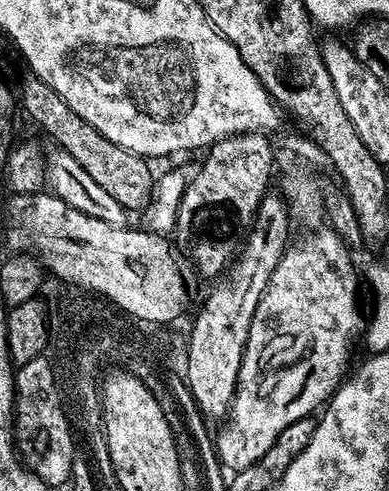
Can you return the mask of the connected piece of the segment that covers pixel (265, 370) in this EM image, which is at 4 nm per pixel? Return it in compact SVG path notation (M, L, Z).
M325 229L325 231L312 232L295 251L294 248L287 250L286 254L282 256L280 265L276 265L276 269L260 297L260 305L256 305L256 313L252 317L252 329L248 333L248 341L246 342L244 357L242 358L240 373L238 374L238 384L234 390L234 400L230 402L230 414L226 416L221 424L221 427L223 426L222 432L216 435L218 458L221 459L221 464L227 472L238 471L237 473L245 473L255 465L261 464L265 460L262 458L273 449L274 442L293 423L300 422L313 407L319 406L318 408L321 408L343 382L344 376L347 374L346 366L350 363L350 350L353 349L354 342L357 339L359 342L360 336L364 331L364 315L362 319L362 311L358 308L358 271L354 268L354 259L355 256L346 247L344 241L340 239L337 233L331 229Z

